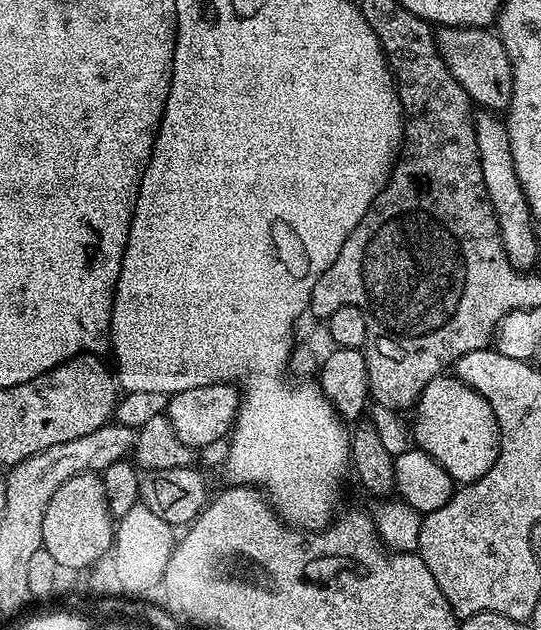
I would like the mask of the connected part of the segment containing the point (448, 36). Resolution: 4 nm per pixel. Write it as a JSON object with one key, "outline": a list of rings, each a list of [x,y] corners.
{"outline":[[[443,27],[436,32],[435,38],[438,55],[470,100],[487,111],[508,112],[513,96],[513,61],[501,36],[484,27]]]}

